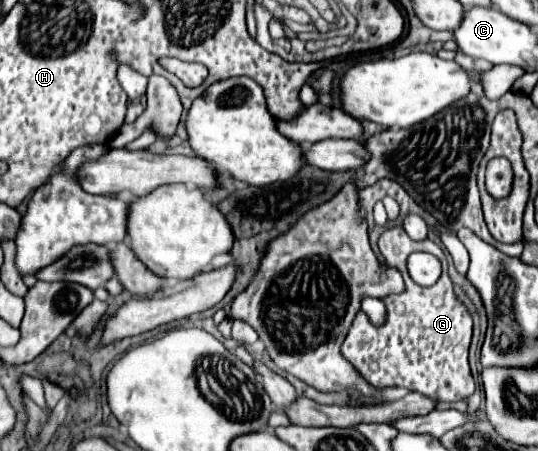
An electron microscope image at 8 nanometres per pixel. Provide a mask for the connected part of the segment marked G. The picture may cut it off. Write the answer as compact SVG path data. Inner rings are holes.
M393 227L379 239L379 249L389 267L397 267L405 279L405 291L385 297L389 305L389 321L383 327L373 327L365 313L353 321L349 335L341 345L341 355L351 361L357 371L375 387L407 387L435 401L461 401L475 391L468 354L473 331L473 319L457 301L453 283L447 275L445 253L439 245L425 239L415 243L405 229ZM413 251L433 253L443 263L443 275L431 287L417 285L407 273L407 257Z

